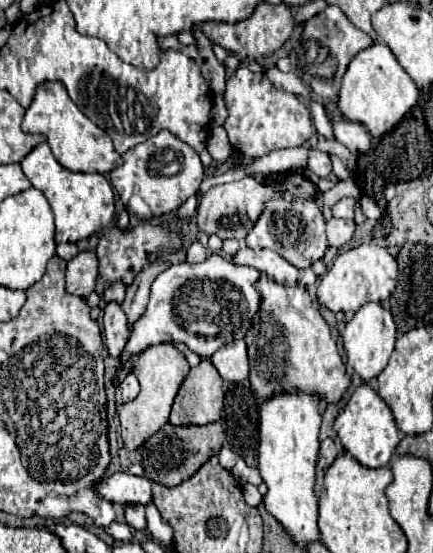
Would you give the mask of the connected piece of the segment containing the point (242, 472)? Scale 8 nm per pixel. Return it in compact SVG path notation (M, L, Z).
M239 458L239 460L237 460L237 464L231 468L231 474L233 474L233 476L235 476L235 480L239 480L241 484L245 484L245 482L255 484L255 486L259 486L259 484L261 484L259 470L257 470L257 468L249 468L249 466L245 464L245 460L243 460L243 458Z

